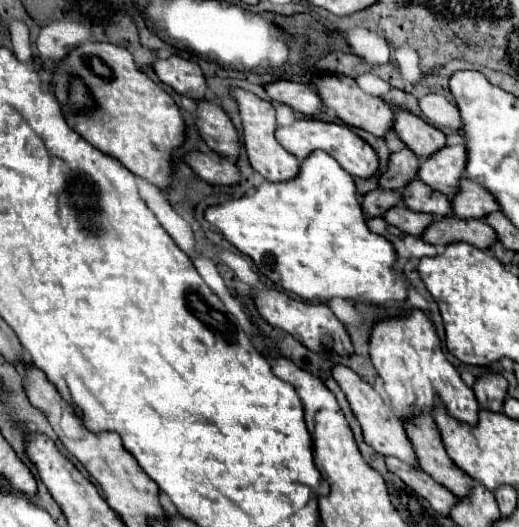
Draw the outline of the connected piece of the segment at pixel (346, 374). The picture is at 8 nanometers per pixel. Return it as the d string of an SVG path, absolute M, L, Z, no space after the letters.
M336 363L336 365L332 367L332 377L334 377L334 381L340 385L340 389L344 391L344 395L346 395L350 407L352 407L352 413L354 413L356 419L360 421L362 433L364 433L364 441L366 441L374 451L378 451L378 453L382 453L382 455L398 457L398 459L402 459L402 461L406 461L406 463L410 463L410 465L416 463L412 445L410 445L410 441L406 439L406 433L404 433L404 429L402 429L402 421L398 419L396 411L392 411L392 409L384 403L384 399L372 389L372 385L366 383L364 379L360 379L350 367L340 365L340 363Z

